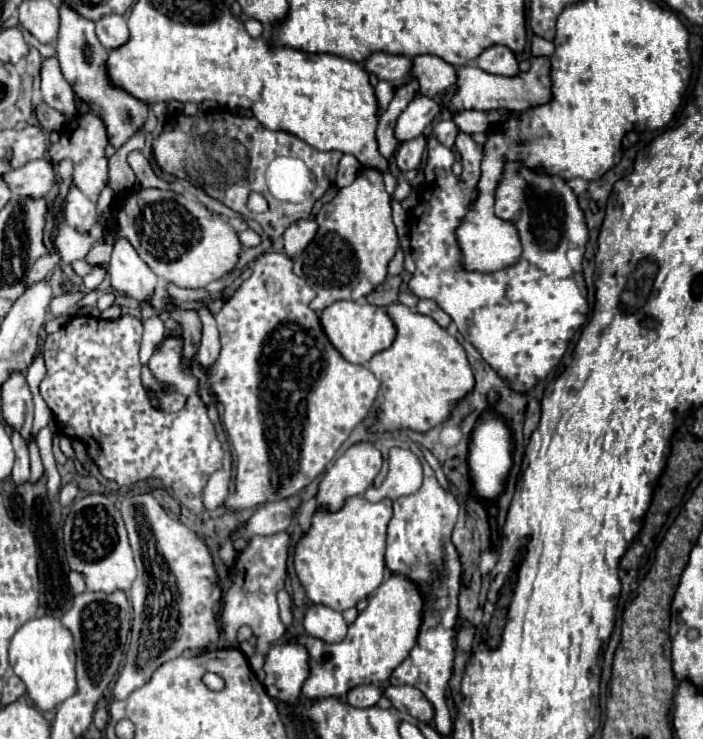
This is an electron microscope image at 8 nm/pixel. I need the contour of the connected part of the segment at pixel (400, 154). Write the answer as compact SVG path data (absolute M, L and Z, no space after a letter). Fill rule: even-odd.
M418 136L418 138L412 138L408 142L402 142L396 148L396 164L398 164L398 168L402 172L416 170L420 166L420 162L422 162L424 148L426 148L426 138L424 136Z

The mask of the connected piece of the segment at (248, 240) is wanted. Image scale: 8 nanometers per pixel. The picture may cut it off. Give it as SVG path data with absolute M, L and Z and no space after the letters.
M248 228L248 230L240 232L240 242L242 242L242 246L244 246L244 248L248 248L248 246L258 246L258 244L262 242L262 236Z

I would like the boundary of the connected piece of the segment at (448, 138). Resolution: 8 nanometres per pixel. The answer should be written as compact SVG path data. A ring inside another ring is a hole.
M440 120L440 122L434 124L434 136L446 148L452 148L454 146L456 134L458 134L458 128L456 128L456 124L452 120Z

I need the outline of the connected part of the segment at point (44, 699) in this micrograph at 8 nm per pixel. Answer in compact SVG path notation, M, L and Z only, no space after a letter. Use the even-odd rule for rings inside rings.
M52 616L28 620L10 642L10 666L26 684L26 692L34 706L42 712L56 708L76 692L76 654L72 634L64 630L62 622Z

